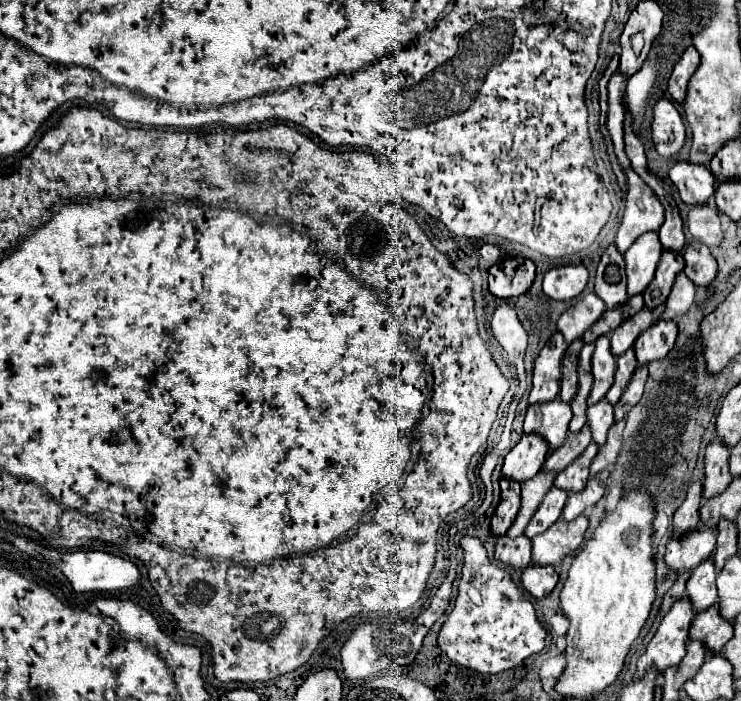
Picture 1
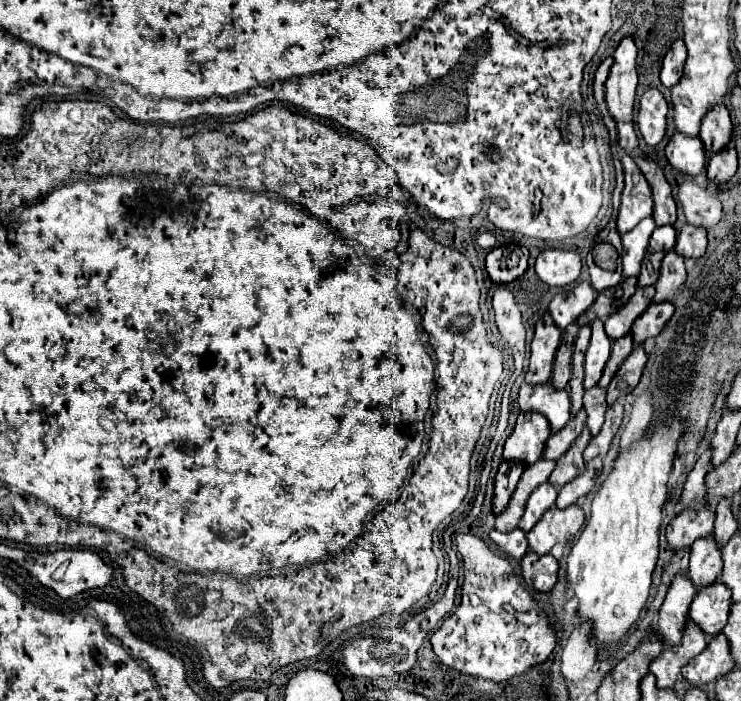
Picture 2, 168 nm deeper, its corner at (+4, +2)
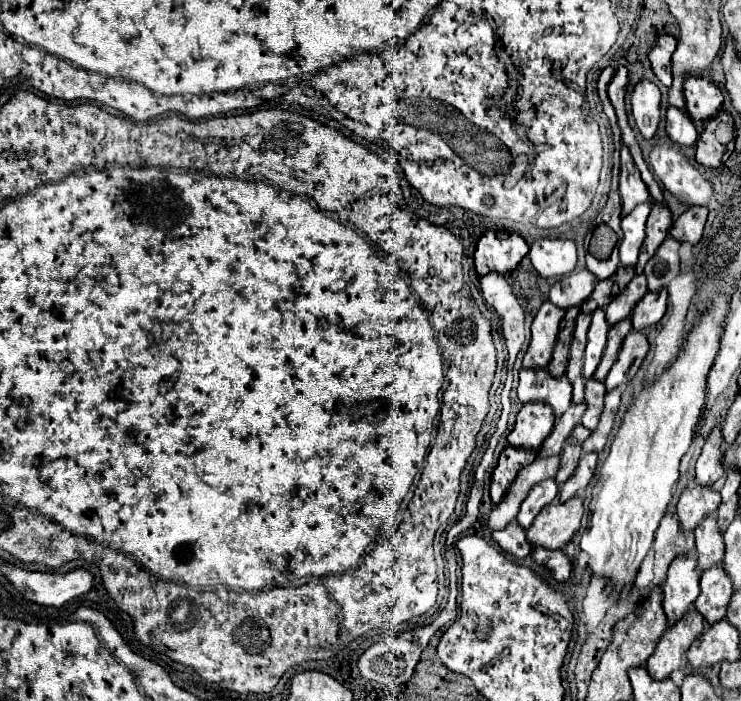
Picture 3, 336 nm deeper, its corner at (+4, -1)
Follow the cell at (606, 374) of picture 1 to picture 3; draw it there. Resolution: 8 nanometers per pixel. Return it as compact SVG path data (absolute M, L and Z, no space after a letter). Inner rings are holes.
M594 311L592 325L588 331L588 345L586 345L586 357L584 357L584 379L590 379L602 359L606 341L608 341L608 323L604 319L604 311Z

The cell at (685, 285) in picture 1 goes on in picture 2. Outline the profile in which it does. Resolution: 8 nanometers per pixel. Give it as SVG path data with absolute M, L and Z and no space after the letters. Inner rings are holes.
M668 250L668 254L662 260L660 266L660 278L656 282L656 294L654 302L664 302L672 300L674 292L686 282L686 268L684 268L684 258L676 254L674 250Z

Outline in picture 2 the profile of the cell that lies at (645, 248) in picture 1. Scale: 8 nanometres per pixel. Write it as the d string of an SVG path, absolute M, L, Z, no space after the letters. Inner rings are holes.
M648 216L648 218L640 220L640 224L636 224L636 228L632 228L630 232L626 232L622 236L624 276L638 276L640 264L642 264L642 258L646 254L646 248L648 248L648 242L650 242L654 228L656 228L656 224L654 224L652 216Z

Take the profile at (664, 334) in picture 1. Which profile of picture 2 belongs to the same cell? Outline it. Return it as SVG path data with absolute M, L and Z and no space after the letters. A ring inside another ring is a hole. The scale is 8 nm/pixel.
M652 302L638 318L636 324L632 324L632 338L634 344L642 344L648 336L658 336L660 330L664 328L666 320L674 314L674 304L672 302Z

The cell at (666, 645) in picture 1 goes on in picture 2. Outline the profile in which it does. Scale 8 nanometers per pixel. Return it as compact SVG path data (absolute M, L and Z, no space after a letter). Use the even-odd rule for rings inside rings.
M676 574L660 608L658 624L654 626L664 642L668 644L680 642L694 594L696 594L696 586L692 584L692 580L686 574Z

